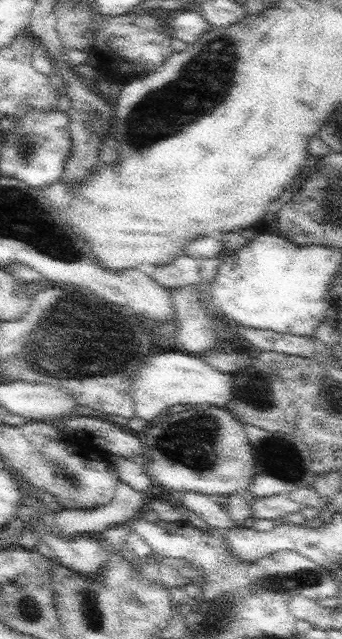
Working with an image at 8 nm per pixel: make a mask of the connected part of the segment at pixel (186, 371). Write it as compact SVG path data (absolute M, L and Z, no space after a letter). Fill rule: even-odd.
M178 351L150 355L142 367L132 374L132 399L136 403L135 416L138 419L152 421L165 415L164 409L172 405L218 405L224 407L234 395L232 374L214 369L200 355L188 355Z

